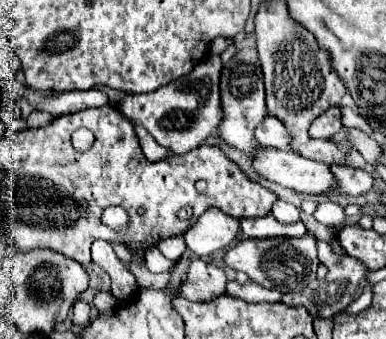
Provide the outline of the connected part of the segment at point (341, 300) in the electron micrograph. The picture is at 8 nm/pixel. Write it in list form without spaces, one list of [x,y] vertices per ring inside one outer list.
[[[317,240],[317,252],[319,252],[321,262],[327,264],[327,268],[329,268],[325,280],[321,280],[321,286],[307,286],[301,292],[289,292],[289,294],[283,296],[283,302],[287,306],[301,304],[309,310],[311,316],[317,314],[317,316],[323,316],[323,318],[331,318],[363,294],[365,284],[367,284],[367,276],[369,276],[369,268],[363,262],[359,262],[357,258],[337,256],[333,252],[333,248],[329,246],[329,242],[325,242],[325,240]]]

